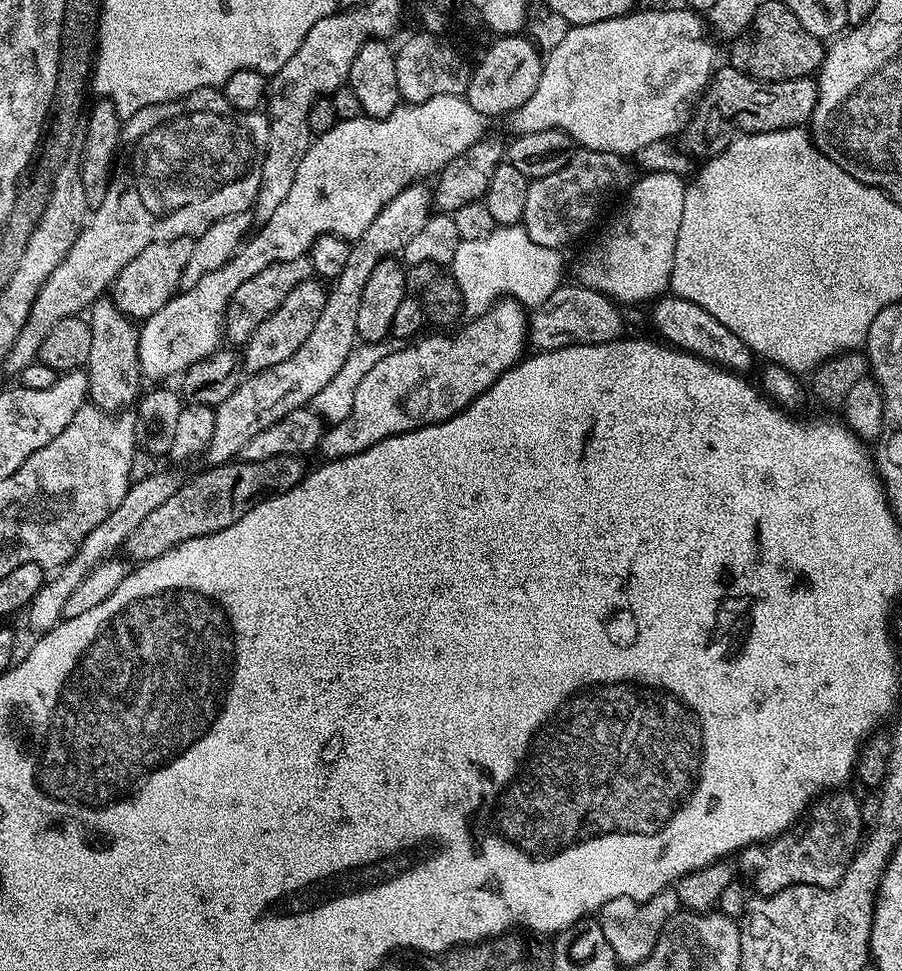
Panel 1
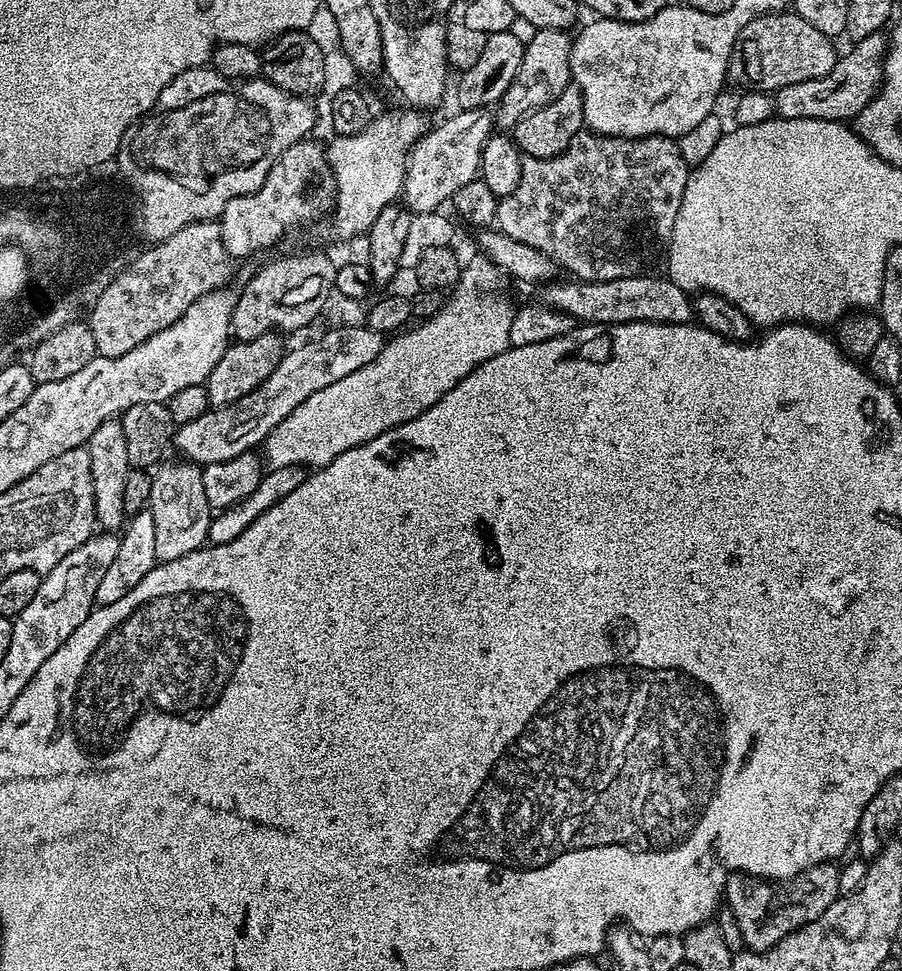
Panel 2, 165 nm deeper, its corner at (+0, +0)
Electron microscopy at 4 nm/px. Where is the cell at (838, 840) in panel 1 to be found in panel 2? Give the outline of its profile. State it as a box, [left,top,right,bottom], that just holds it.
[724,863,842,952]

